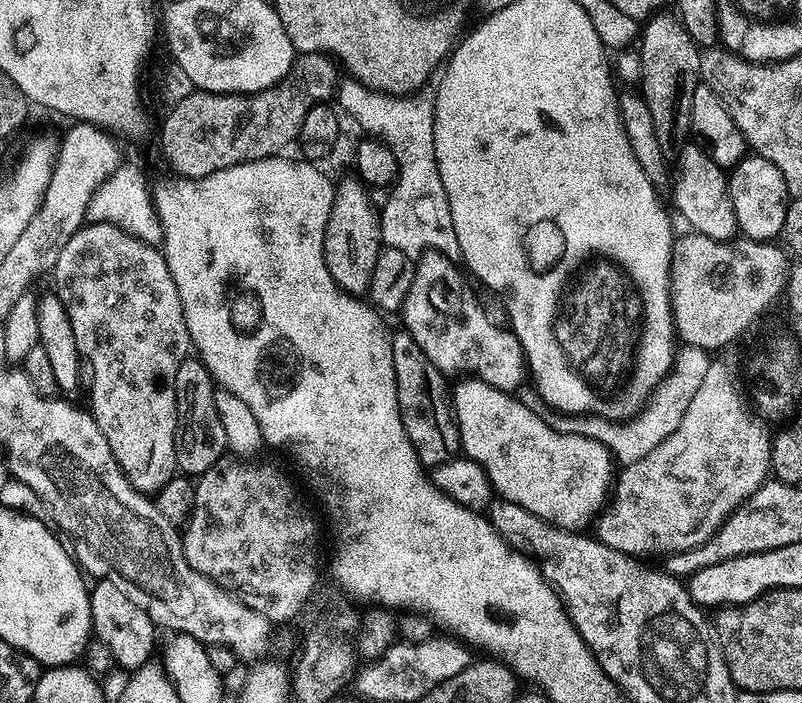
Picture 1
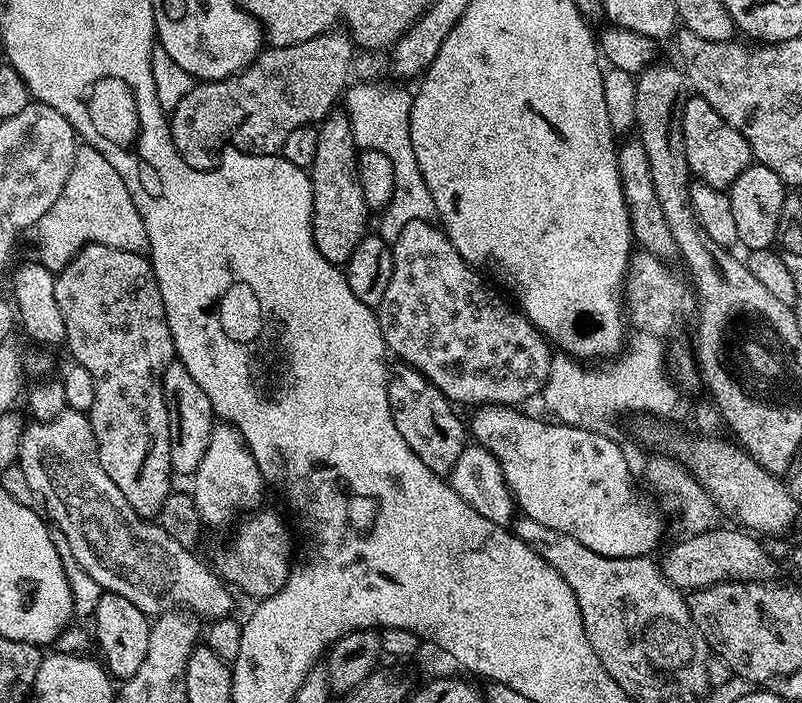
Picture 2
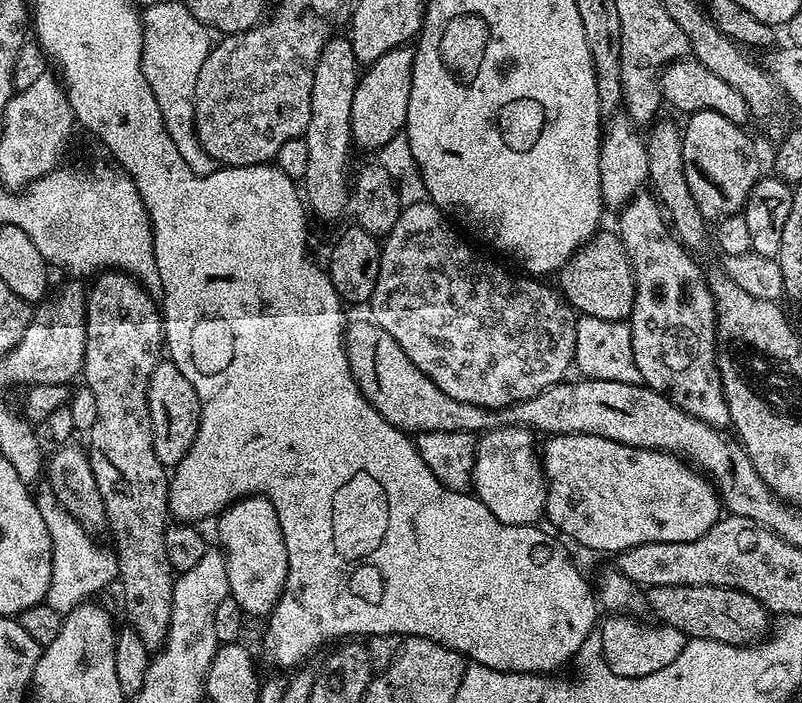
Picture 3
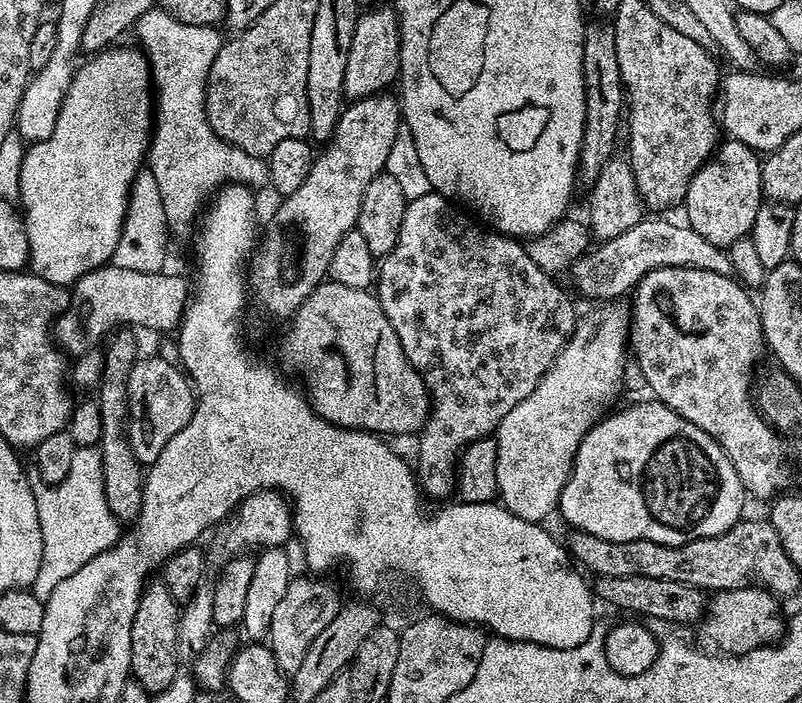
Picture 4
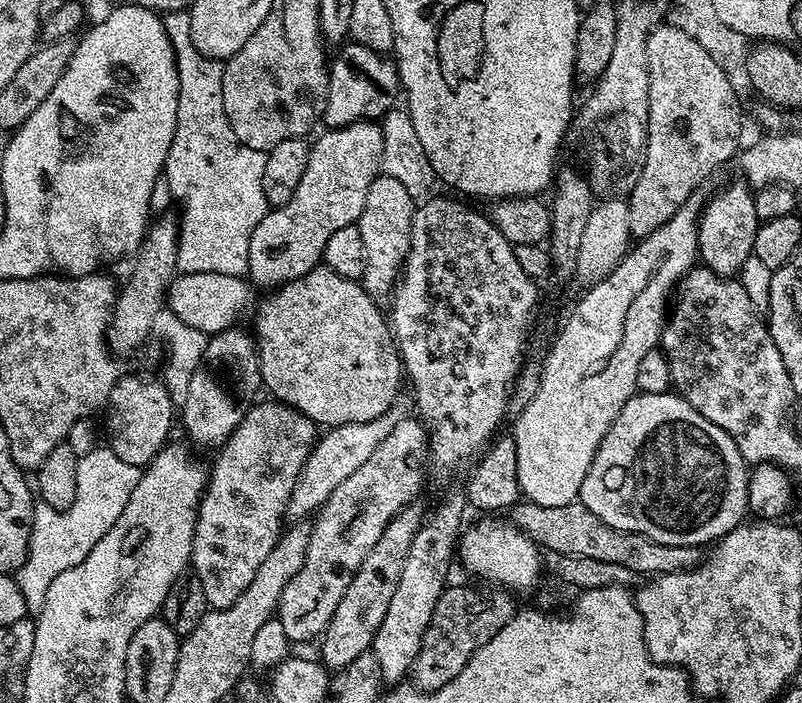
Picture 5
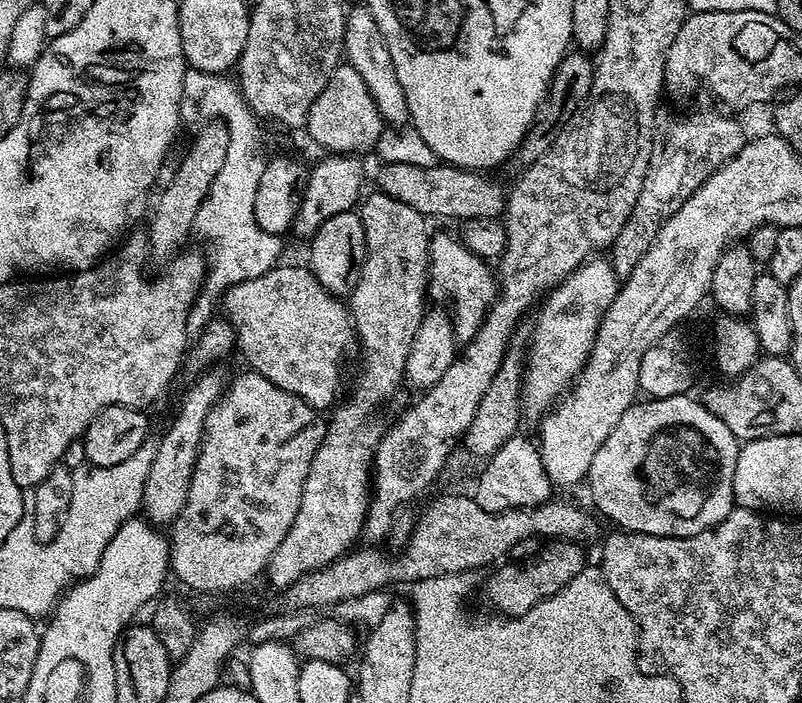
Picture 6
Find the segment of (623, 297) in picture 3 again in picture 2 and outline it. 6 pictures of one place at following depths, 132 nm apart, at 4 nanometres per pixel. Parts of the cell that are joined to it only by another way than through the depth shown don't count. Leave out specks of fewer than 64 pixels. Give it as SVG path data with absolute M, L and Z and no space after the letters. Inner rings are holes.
M643 250L632 253L628 261L628 279L624 281L626 293L626 316L629 321L637 324L637 329L646 330L647 335L667 337L666 334L679 320L695 313L698 301L690 287L689 281L684 280L676 272L668 269L669 265L659 260L654 254Z

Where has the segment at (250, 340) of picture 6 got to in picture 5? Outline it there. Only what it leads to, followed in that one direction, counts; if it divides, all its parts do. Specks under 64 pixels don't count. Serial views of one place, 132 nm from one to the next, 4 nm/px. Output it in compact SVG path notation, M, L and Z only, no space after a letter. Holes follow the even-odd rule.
M317 266L302 278L294 278L289 284L281 284L279 288L269 291L268 296L256 308L256 328L254 327L254 339L256 341L256 353L260 359L260 378L265 389L269 388L271 395L282 404L288 404L298 409L306 418L310 418L318 426L335 426L349 424L350 422L370 422L382 414L386 414L388 408L397 403L396 395L400 392L400 376L402 380L402 365L400 363L400 350L392 338L392 329L389 321L380 313L380 308L374 297L365 290L360 280L342 278L342 274L334 274L334 270L323 266ZM185 272L177 275L167 288L167 307L186 326L206 333L221 332L233 327L240 311L248 304L247 279L221 272Z

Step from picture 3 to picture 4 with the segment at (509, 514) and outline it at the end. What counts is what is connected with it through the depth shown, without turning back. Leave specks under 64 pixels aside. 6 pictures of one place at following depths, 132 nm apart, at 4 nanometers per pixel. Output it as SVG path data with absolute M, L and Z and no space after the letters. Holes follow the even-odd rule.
M604 302L589 314L588 317L581 319L577 323L576 328L572 332L572 337L565 342L564 349L556 355L555 362L552 363L552 368L546 370L546 374L538 382L538 386L534 386L534 390L530 394L530 398L522 398L522 402L518 402L518 406L514 406L514 410L510 410L510 414L506 414L506 418L502 418L502 422L496 428L494 439L496 442L496 449L498 450L498 458L496 459L496 486L498 489L498 500L503 507L508 511L513 512L518 518L523 520L535 520L537 522L544 522L551 512L557 511L560 503L560 495L568 481L568 475L572 473L572 463L576 457L578 446L582 442L582 438L590 431L592 425L601 419L604 407L615 398L619 392L622 392L622 385L624 383L624 370L626 367L626 359L624 360L624 352L626 356L626 349L630 344L630 308L624 302Z

